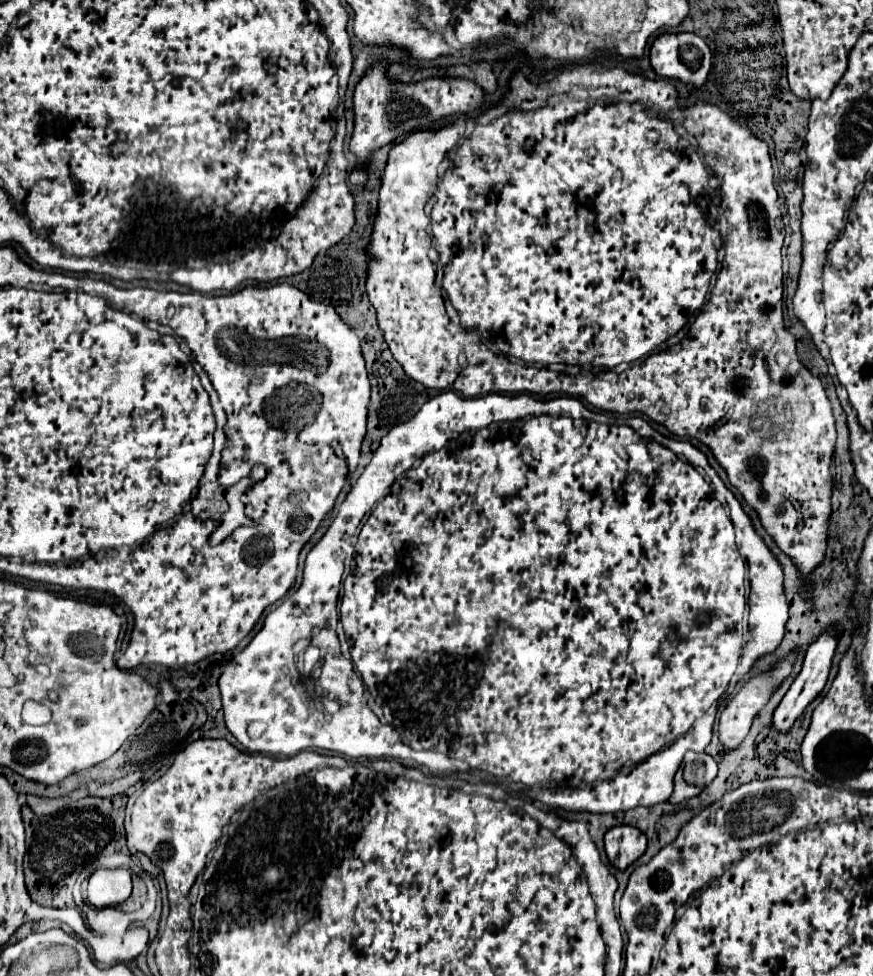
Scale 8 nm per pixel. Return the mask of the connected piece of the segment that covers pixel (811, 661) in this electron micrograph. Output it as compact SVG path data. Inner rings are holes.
M831 627L831 629L827 629L827 633L821 633L819 639L807 649L801 673L795 677L791 689L787 691L787 695L783 697L783 701L779 703L779 707L773 713L773 725L775 725L775 729L787 731L795 723L795 719L805 711L805 707L823 691L823 687L827 683L829 669L831 669L831 659L833 659L835 649L837 649L837 641L839 641L839 631L835 627Z

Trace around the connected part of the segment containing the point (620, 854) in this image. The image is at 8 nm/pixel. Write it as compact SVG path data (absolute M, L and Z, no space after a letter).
M619 825L605 833L605 853L609 857L609 863L621 871L637 861L645 853L645 847L645 835L637 827Z

